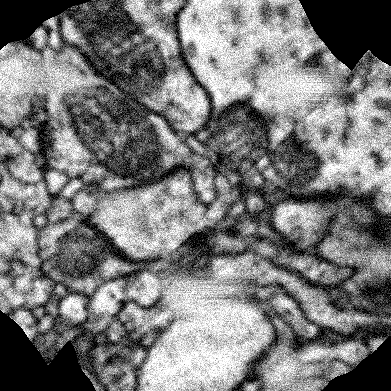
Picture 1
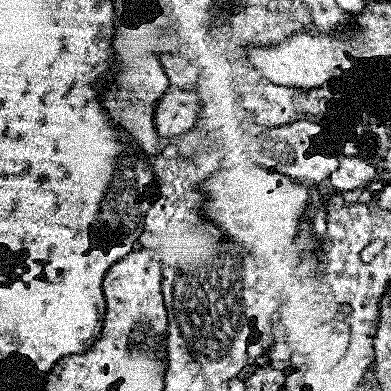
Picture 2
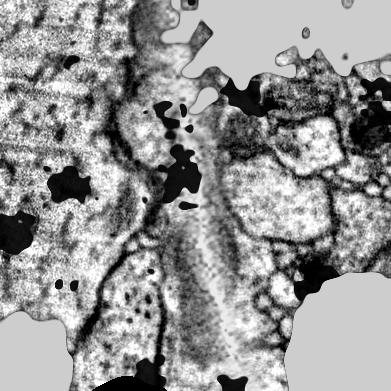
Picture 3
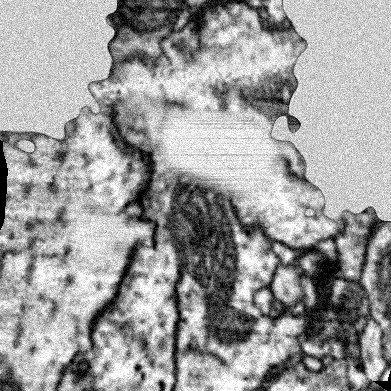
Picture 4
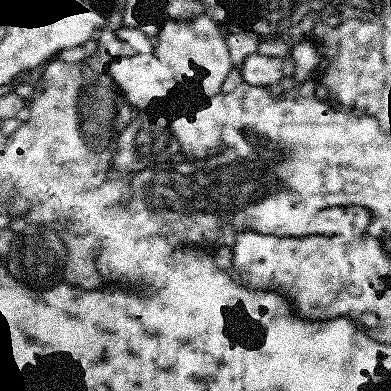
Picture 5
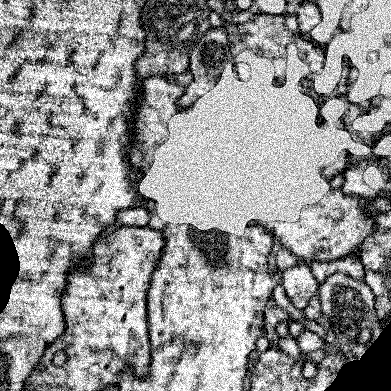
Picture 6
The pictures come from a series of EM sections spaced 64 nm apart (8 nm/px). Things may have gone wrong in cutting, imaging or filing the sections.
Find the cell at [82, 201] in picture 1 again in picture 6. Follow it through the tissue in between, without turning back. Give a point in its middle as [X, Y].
[286, 259]

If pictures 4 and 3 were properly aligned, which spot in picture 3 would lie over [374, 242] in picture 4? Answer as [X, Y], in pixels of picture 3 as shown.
[376, 240]

